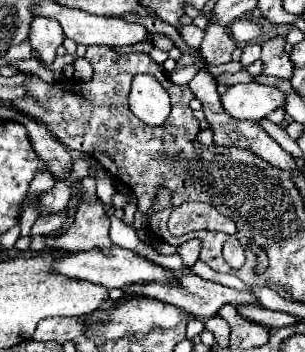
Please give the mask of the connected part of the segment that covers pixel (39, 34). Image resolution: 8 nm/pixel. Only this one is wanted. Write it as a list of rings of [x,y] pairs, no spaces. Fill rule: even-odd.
[[[32,19],[28,41],[38,53],[38,59],[46,65],[52,65],[56,49],[64,41],[64,33],[60,31],[58,23],[52,23],[52,19]]]

